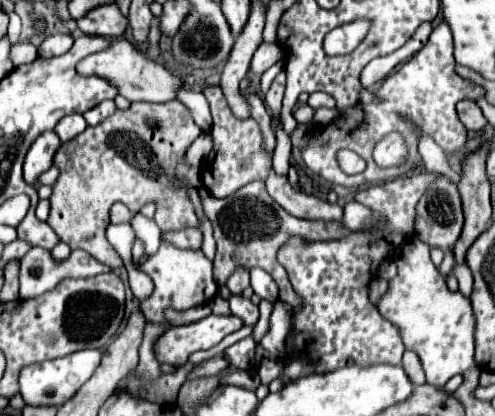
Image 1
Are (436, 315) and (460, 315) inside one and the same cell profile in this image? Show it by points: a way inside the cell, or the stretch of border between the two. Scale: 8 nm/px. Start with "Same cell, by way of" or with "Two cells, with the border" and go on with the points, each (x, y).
Same cell, by way of (448, 310)

